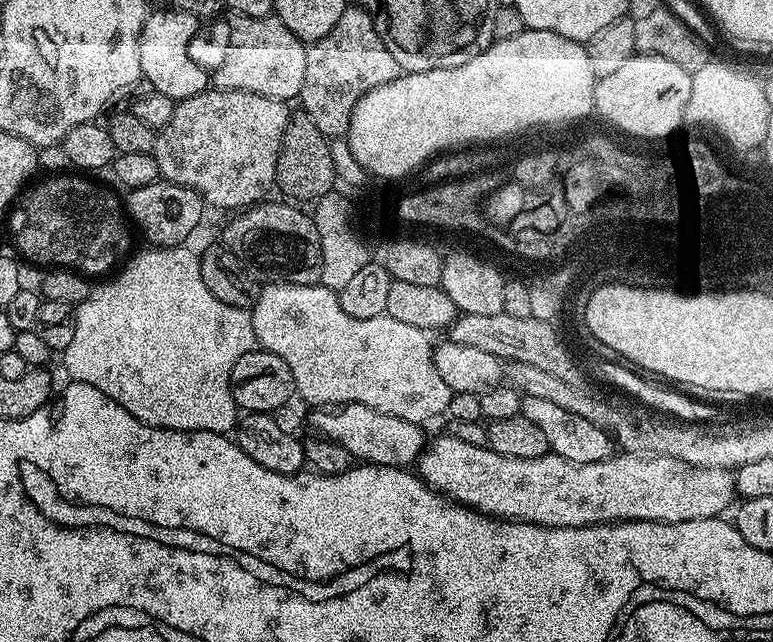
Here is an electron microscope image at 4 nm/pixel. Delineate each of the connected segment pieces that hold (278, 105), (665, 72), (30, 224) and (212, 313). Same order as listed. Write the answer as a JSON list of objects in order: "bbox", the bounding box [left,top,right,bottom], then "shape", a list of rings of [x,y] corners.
[{"bbox":[151,86,289,210],"shape":[[[212,86],[177,103],[170,122],[156,132],[151,153],[158,162],[163,179],[194,190],[204,199],[205,205],[243,210],[261,203],[271,193],[268,191],[273,191],[278,150],[282,146],[282,134],[286,130],[289,115],[289,105],[283,100]]]},{"bbox":[592,54,692,140],"shape":[[[635,54],[624,62],[614,74],[607,75],[606,78],[600,80],[597,79],[596,89],[592,95],[594,112],[597,117],[600,115],[606,123],[613,124],[618,131],[625,132],[628,136],[641,136],[644,140],[660,140],[663,136],[678,131],[680,123],[685,123],[691,85],[692,73],[682,70],[682,66],[669,62],[666,58]]]},{"bbox":[15,174,133,278],"shape":[[[84,174],[72,175],[76,176],[52,176],[41,184],[33,183],[27,189],[28,220],[24,220],[24,232],[20,232],[20,244],[15,251],[21,257],[24,255],[32,264],[48,264],[44,266],[52,270],[66,268],[70,272],[79,272],[85,278],[104,278],[113,270],[119,269],[133,251],[126,208],[121,197],[119,200],[106,185],[99,184],[96,178]]]},{"bbox":[62,246,258,433],"shape":[[[148,246],[145,249],[145,252],[138,253],[139,251],[137,251],[111,278],[97,283],[100,285],[97,288],[95,285],[89,291],[88,297],[80,304],[75,305],[74,338],[70,338],[70,346],[66,346],[62,350],[64,368],[69,372],[69,377],[72,380],[86,382],[90,386],[102,390],[102,394],[106,394],[114,402],[118,402],[123,408],[130,410],[130,414],[134,414],[134,418],[138,418],[144,424],[149,424],[152,428],[169,428],[179,432],[231,433],[238,409],[230,390],[230,374],[234,370],[234,362],[238,362],[238,358],[242,358],[242,354],[257,351],[258,348],[251,311],[248,308],[235,308],[232,305],[227,305],[226,302],[219,301],[213,294],[210,294],[209,287],[202,282],[199,269],[200,257],[195,251],[192,253],[188,246],[179,248]]]}]

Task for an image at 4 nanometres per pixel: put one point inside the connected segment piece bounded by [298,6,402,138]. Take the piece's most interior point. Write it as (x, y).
(340, 69)

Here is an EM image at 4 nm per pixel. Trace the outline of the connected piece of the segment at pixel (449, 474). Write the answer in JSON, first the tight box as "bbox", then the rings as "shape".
{"bbox":[418,434,737,528],"shape":[[[451,434],[440,436],[425,447],[418,461],[418,475],[425,484],[449,500],[484,516],[494,516],[497,520],[521,520],[524,524],[547,528],[585,528],[591,524],[618,524],[621,520],[673,524],[711,516],[720,518],[737,499],[736,477],[727,468],[690,466],[678,458],[642,456],[626,451],[602,458],[602,462],[570,462],[555,454],[510,458],[487,446],[470,446],[470,442],[462,442],[462,438]]]}

